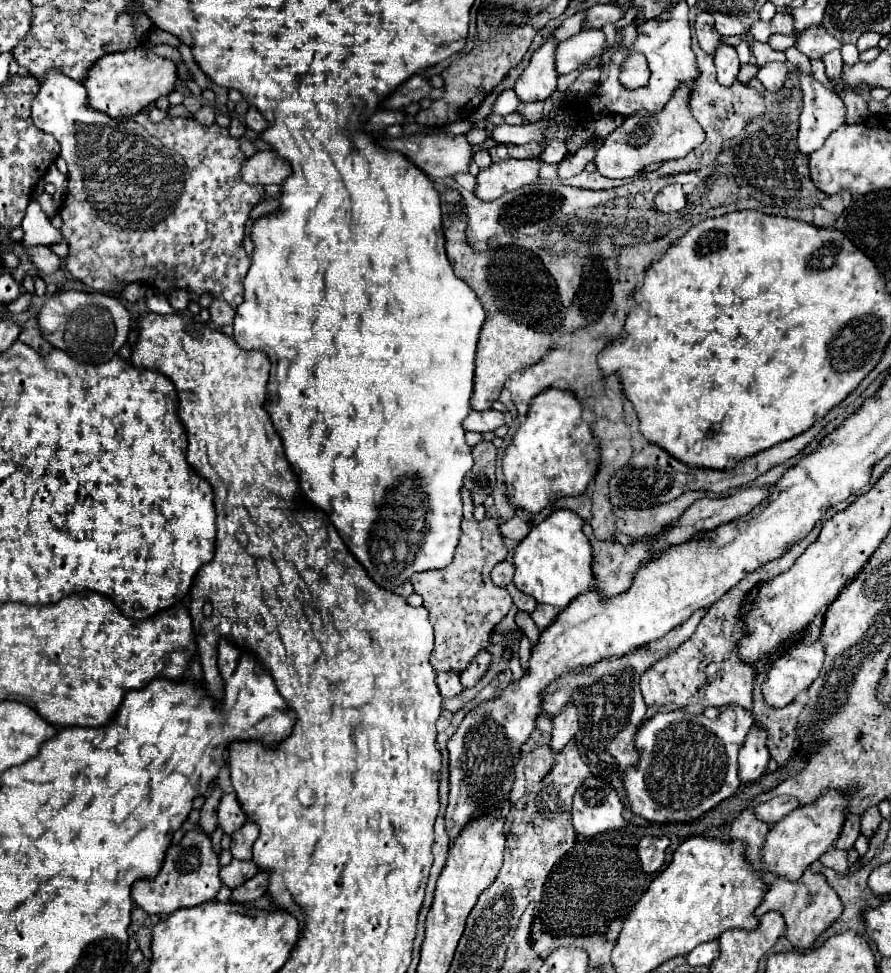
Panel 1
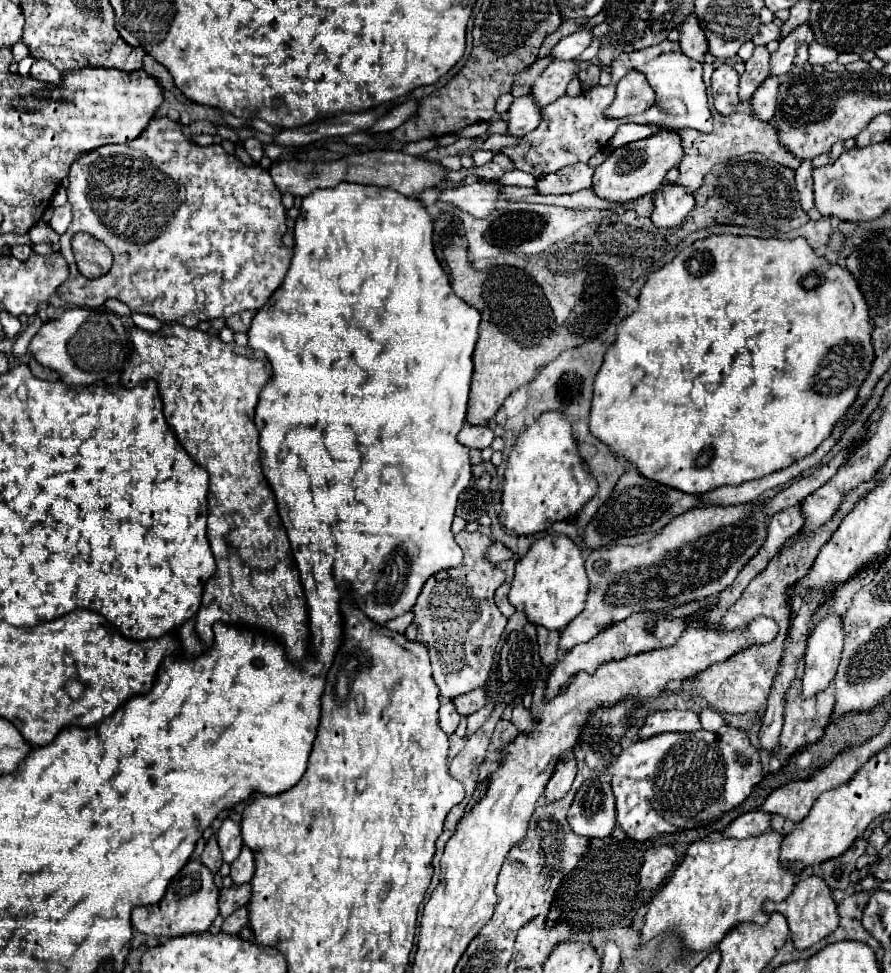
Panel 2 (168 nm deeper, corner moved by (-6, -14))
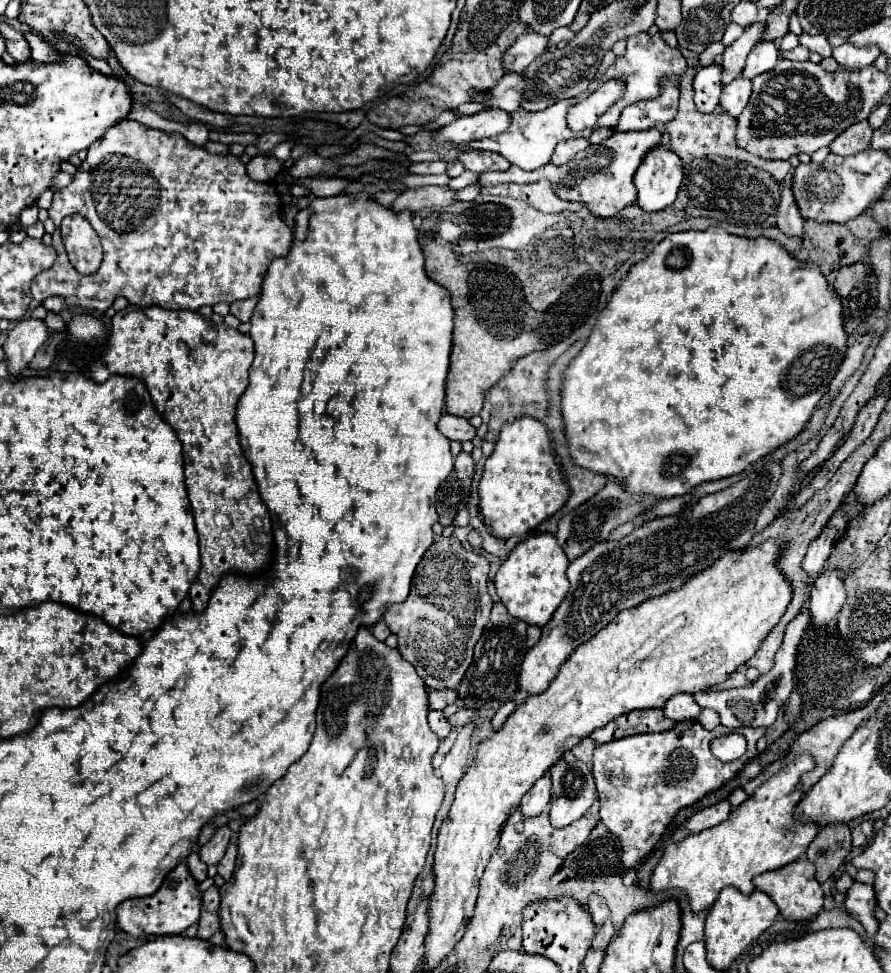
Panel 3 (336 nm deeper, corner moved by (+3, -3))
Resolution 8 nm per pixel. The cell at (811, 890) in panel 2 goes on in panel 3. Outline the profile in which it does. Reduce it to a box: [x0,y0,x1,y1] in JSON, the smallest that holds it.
[753,857,825,921]

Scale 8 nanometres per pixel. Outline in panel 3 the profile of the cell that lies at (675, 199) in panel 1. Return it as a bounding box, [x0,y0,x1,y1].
[633,145,681,213]

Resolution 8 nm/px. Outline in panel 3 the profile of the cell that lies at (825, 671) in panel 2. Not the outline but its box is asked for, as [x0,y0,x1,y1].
[807,569,845,625]

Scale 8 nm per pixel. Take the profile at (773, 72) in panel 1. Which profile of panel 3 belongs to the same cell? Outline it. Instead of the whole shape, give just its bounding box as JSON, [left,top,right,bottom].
[719,77,753,117]

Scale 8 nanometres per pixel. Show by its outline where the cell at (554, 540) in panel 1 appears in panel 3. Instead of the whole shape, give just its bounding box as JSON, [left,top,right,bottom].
[495,533,571,627]

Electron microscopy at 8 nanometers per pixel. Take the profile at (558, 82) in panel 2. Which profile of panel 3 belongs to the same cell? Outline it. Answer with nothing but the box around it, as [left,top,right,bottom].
[487,73,527,113]

